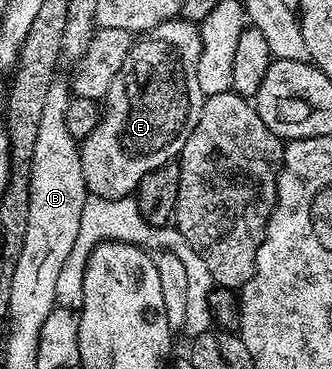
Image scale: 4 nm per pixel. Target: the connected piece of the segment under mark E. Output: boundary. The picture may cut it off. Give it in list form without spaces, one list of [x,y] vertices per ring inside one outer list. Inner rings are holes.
[[[183,19],[163,21],[158,27],[149,29],[147,33],[137,36],[133,40],[130,51],[126,55],[126,63],[122,63],[118,75],[114,75],[114,83],[110,83],[110,87],[102,99],[99,123],[93,127],[88,137],[79,142],[82,175],[86,179],[86,188],[93,198],[104,197],[108,201],[117,201],[119,197],[135,194],[138,183],[146,175],[150,175],[150,171],[162,167],[167,161],[175,161],[179,158],[182,147],[186,147],[186,139],[190,139],[190,131],[194,131],[194,126],[198,123],[198,115],[202,115],[202,107],[204,106],[204,92],[202,87],[198,87],[198,55],[201,51],[199,24]]]

